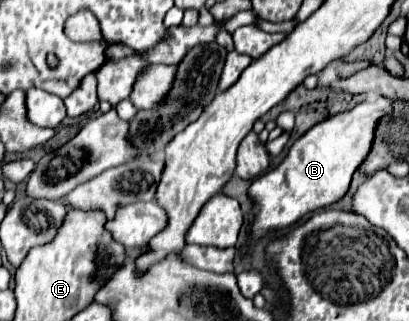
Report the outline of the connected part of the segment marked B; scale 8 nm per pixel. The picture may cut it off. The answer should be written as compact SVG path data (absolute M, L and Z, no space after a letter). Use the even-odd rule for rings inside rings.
M378 97L374 101L362 101L350 111L328 117L302 135L276 169L256 177L248 193L260 205L260 209L254 219L248 247L268 231L290 227L310 211L324 209L344 197L354 171L366 161L372 149L380 119L386 115L392 115L392 101L388 97Z

